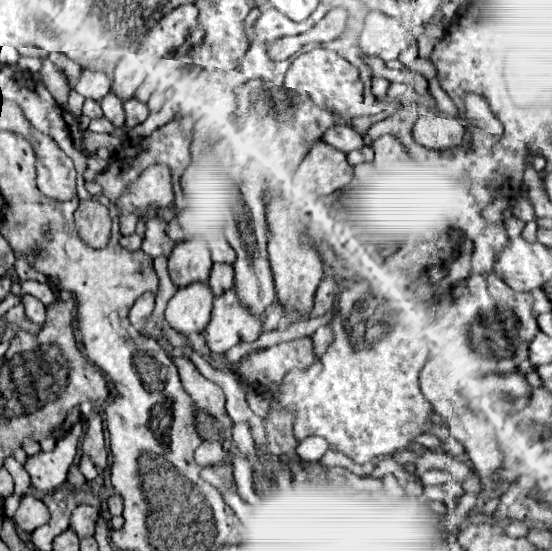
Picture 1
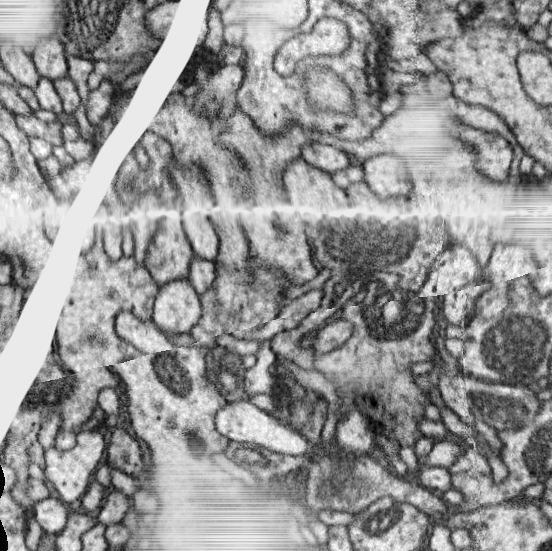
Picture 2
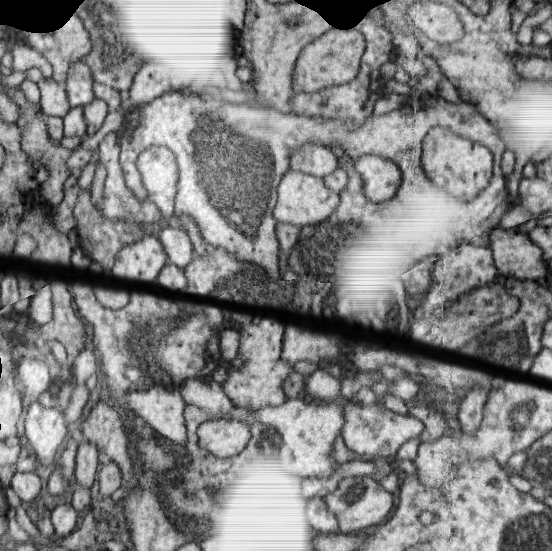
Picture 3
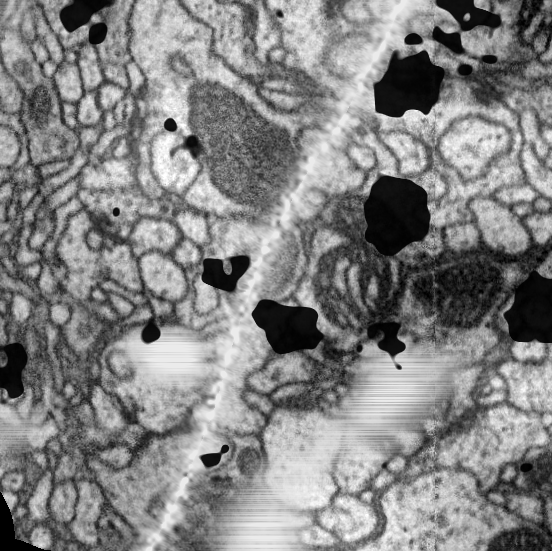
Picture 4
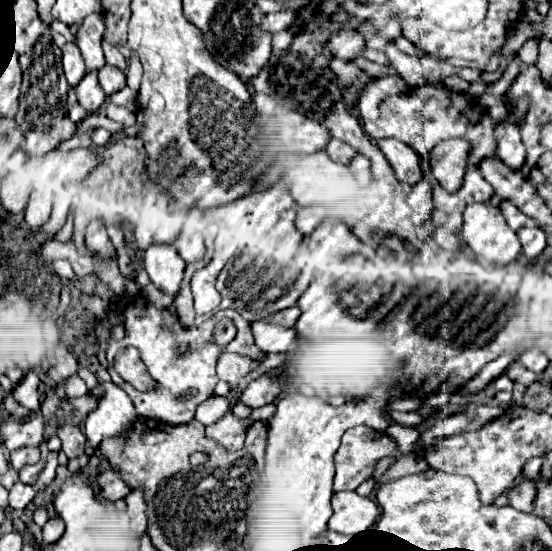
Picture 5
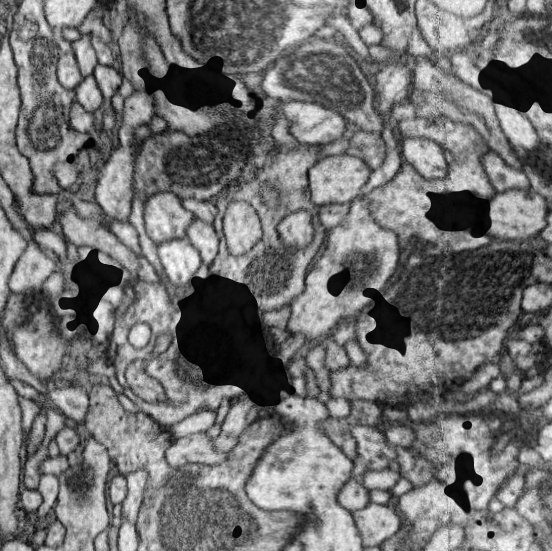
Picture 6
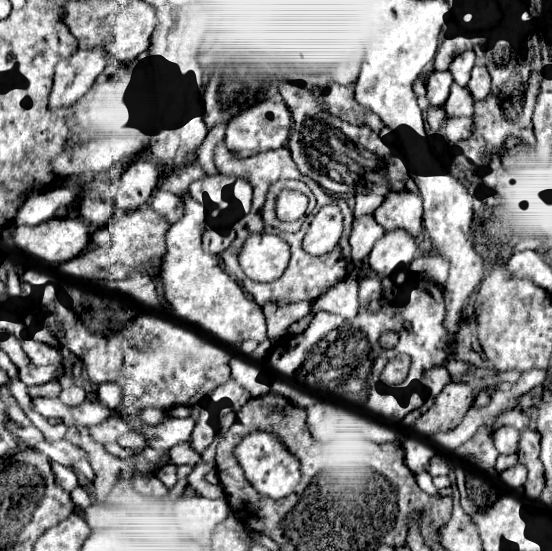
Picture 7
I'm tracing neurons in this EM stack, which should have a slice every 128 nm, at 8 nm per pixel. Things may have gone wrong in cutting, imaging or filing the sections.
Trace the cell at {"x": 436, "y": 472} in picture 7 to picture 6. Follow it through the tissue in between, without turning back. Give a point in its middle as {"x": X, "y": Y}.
{"x": 118, "y": 490}

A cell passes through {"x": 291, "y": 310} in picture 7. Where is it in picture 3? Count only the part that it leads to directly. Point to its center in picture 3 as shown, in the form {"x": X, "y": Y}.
{"x": 259, "y": 384}

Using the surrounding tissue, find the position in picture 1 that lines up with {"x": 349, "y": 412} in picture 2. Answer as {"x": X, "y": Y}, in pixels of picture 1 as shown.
{"x": 319, "y": 423}

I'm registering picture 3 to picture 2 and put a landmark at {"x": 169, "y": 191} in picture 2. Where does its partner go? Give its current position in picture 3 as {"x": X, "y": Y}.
{"x": 162, "y": 208}

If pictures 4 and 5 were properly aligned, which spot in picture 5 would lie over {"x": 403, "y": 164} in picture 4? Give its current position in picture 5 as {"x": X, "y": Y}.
{"x": 395, "y": 170}

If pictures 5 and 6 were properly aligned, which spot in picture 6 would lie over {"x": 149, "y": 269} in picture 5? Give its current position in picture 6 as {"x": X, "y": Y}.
{"x": 163, "y": 270}

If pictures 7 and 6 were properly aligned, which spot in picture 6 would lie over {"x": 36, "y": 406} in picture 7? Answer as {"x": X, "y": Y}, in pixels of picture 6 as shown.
{"x": 529, "y": 408}

